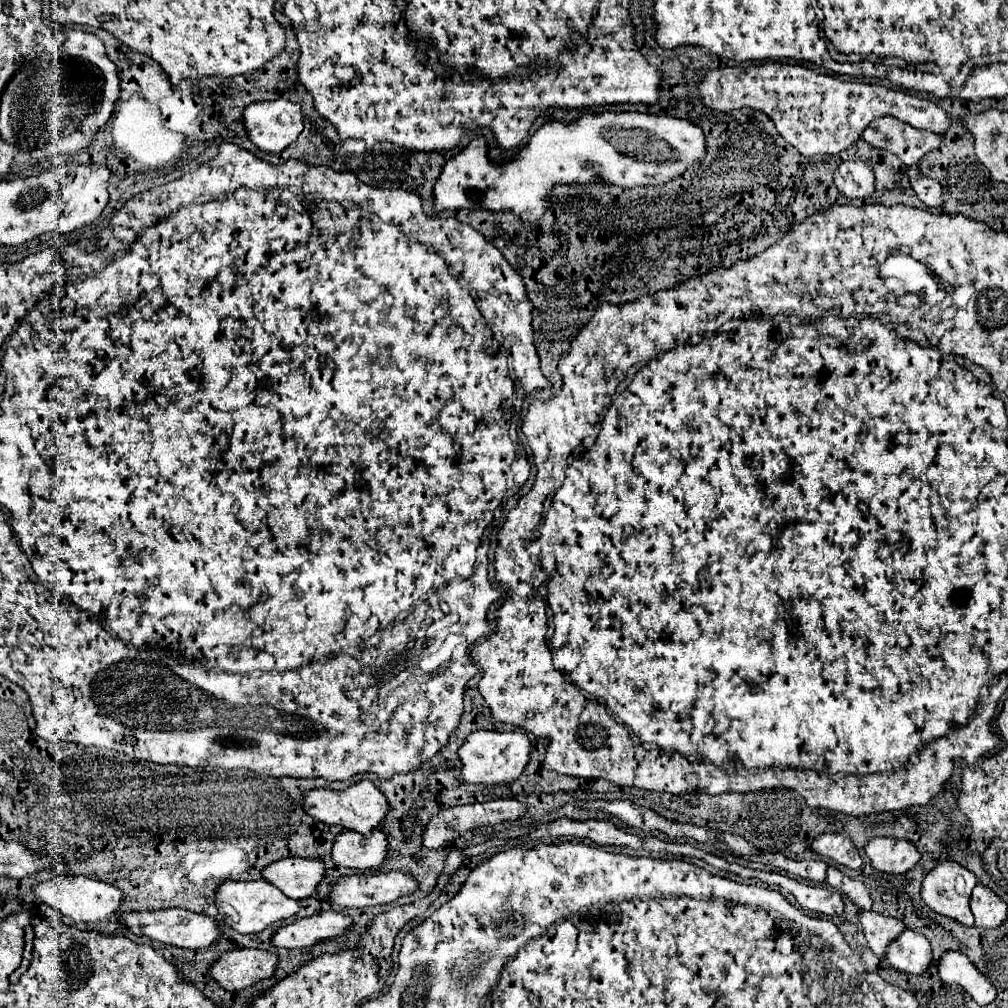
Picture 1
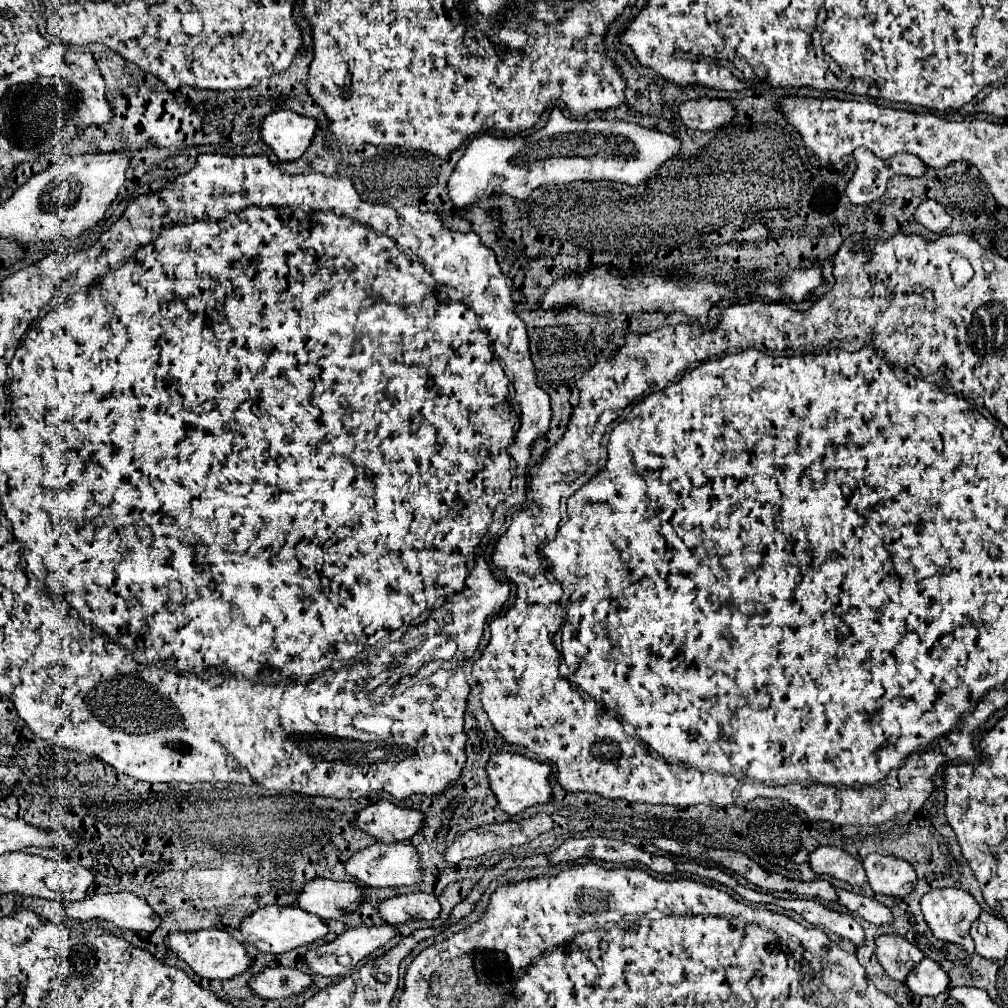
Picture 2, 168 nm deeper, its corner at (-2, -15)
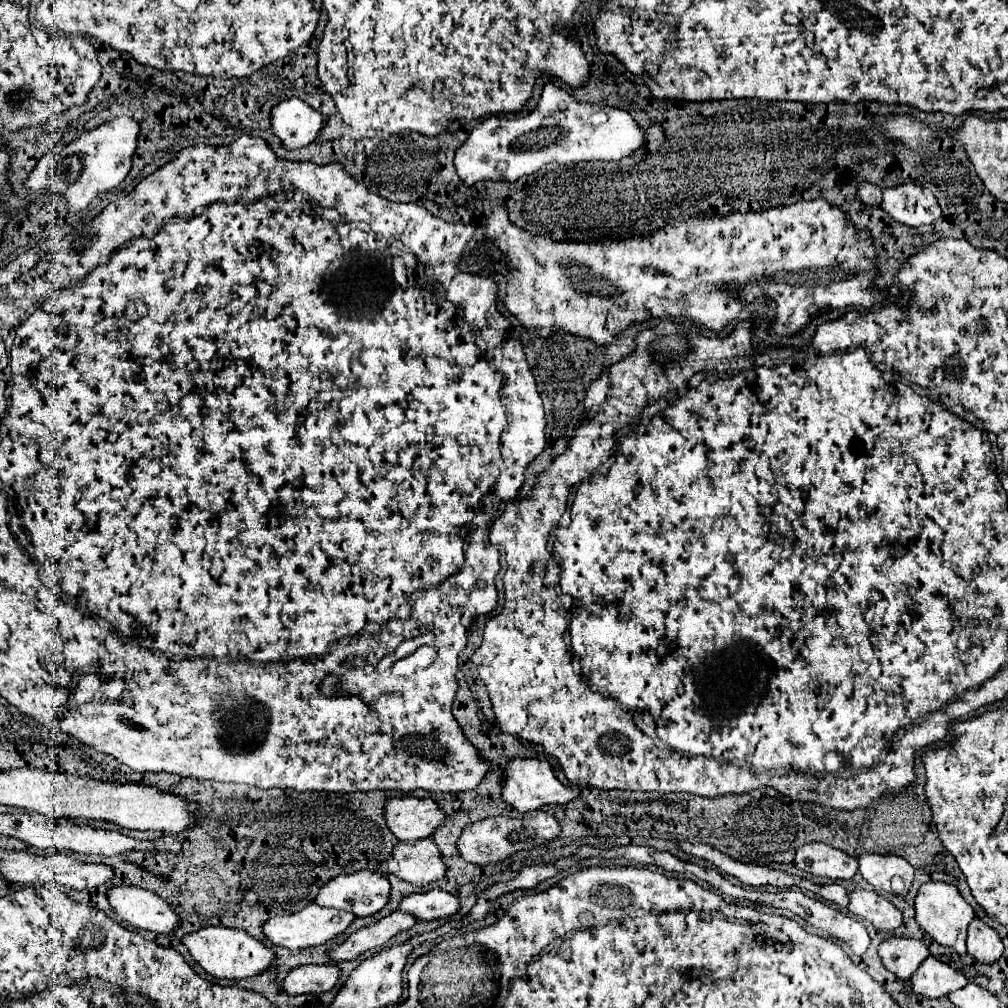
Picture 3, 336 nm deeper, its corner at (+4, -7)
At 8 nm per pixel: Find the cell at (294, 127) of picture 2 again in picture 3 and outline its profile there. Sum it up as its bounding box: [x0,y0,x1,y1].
[271,98,323,150]

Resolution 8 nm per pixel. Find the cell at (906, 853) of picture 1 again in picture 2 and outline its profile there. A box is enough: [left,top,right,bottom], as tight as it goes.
[863,854,915,896]

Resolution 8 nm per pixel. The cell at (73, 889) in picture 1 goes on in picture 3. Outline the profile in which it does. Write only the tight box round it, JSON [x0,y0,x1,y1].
[109,886,181,934]

